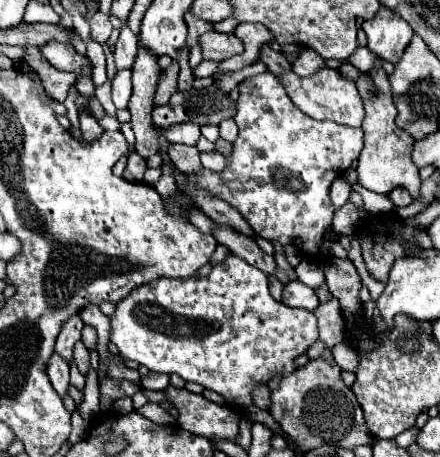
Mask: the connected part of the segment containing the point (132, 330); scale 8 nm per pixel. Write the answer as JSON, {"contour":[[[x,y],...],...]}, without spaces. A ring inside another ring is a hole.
{"contour":[[[230,254],[224,262],[216,264],[212,268],[212,272],[206,278],[158,278],[150,284],[144,284],[140,288],[136,288],[134,292],[130,292],[128,298],[124,298],[118,306],[116,306],[116,314],[110,318],[112,320],[112,342],[118,346],[120,356],[126,360],[136,360],[138,364],[146,366],[152,372],[164,372],[164,374],[178,374],[182,376],[186,382],[198,382],[204,388],[220,394],[226,400],[226,406],[236,410],[236,412],[244,412],[250,404],[252,404],[252,390],[260,384],[268,384],[272,378],[280,376],[290,376],[296,370],[296,358],[300,354],[304,354],[316,340],[318,340],[318,326],[316,326],[316,316],[310,312],[310,316],[306,316],[306,310],[302,308],[290,308],[284,306],[280,302],[276,302],[270,292],[268,292],[268,278],[264,272],[260,272],[258,268],[250,266],[248,262],[240,260],[238,256]]]}

